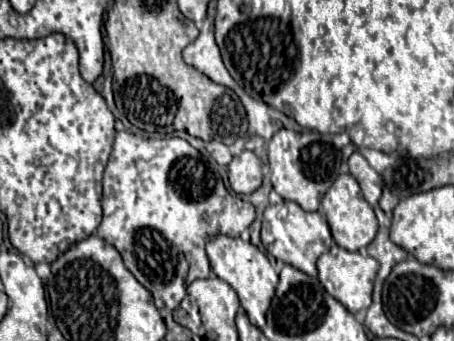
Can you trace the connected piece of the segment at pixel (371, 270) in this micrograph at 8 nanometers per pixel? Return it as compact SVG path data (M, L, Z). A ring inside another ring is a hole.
M332 245L328 253L318 259L318 279L324 289L340 301L350 313L358 313L360 309L368 309L372 303L372 285L378 273L378 263L370 255L360 255L358 251L346 251L338 245Z

